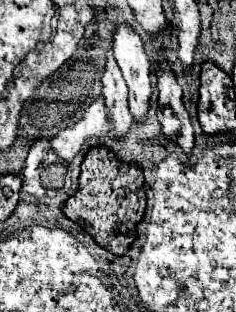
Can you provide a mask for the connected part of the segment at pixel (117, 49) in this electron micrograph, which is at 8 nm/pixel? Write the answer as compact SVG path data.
M126 24L118 26L114 36L114 58L128 84L130 114L136 122L142 122L150 108L150 62L144 52L142 38Z

